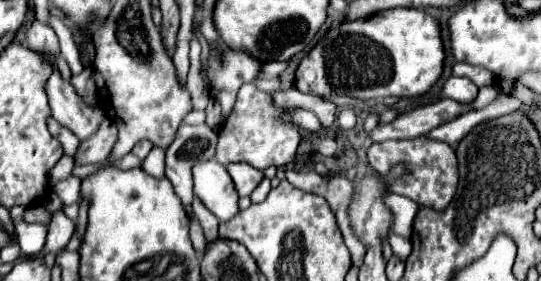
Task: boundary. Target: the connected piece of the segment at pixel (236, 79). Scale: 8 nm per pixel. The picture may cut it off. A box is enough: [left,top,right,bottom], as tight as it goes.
[208,51,260,115]

